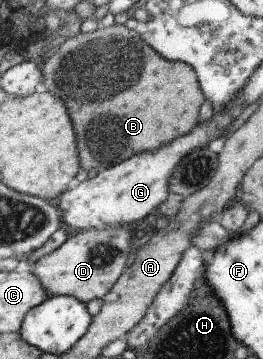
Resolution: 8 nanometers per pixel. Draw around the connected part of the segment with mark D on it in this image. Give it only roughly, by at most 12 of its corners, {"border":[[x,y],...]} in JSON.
{"border":[[121,225],[71,234],[31,270],[47,296],[104,299],[137,245]]}

